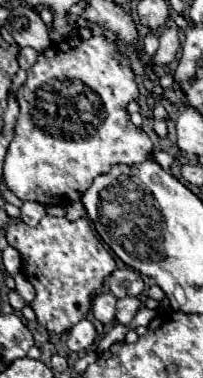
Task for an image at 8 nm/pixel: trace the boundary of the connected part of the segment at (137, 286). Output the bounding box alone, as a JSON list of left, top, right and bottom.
[107,267,145,299]

